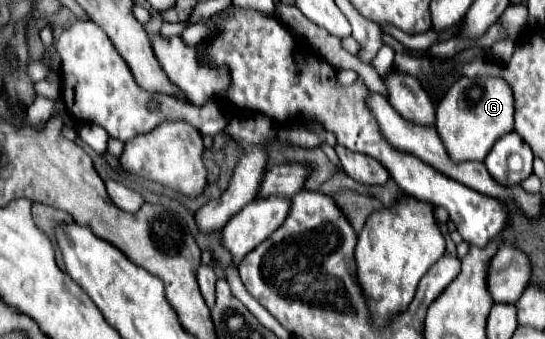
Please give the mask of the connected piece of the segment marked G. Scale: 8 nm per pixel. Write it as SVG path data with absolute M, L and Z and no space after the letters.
M498 77L458 79L436 107L436 131L452 161L484 161L492 145L514 129L514 95Z

